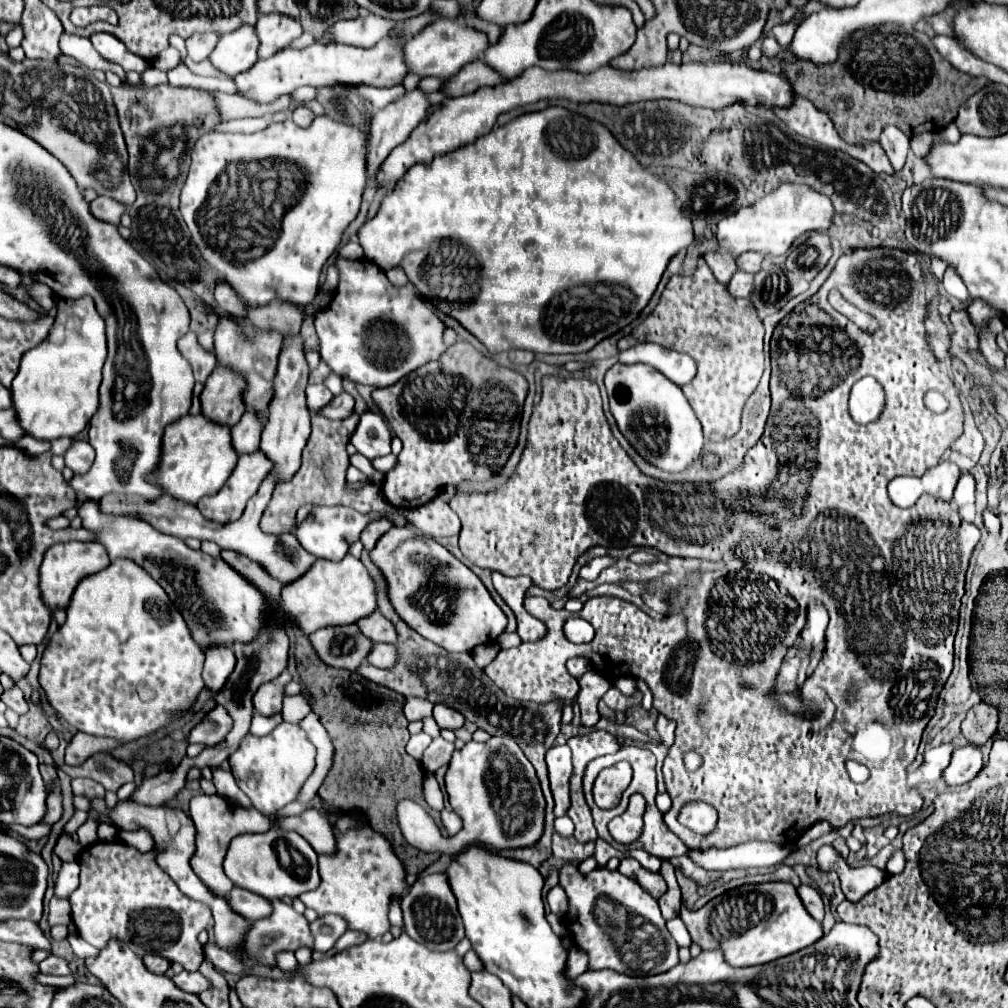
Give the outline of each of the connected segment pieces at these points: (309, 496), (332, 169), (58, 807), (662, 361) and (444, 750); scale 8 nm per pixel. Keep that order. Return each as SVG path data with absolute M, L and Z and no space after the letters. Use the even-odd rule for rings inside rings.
M313 414L313 432L307 440L307 446L303 450L303 464L297 470L297 474L287 480L279 482L269 506L263 512L261 518L261 530L267 534L283 534L283 532L293 532L295 528L295 512L303 504L321 504L321 506L349 506L361 514L377 512L377 514L389 514L395 508L381 496L381 492L359 492L359 490L347 490L345 484L345 468L349 466L349 454L347 454L347 444L351 440L351 434L357 428L359 416L353 414L347 420L333 422L327 420L319 414Z
M315 116L313 124L309 128L299 128L291 120L285 120L285 122L279 122L279 124L271 124L269 128L255 132L255 134L207 132L195 142L195 146L191 150L191 168L189 168L185 186L181 190L181 206L179 206L183 220L185 220L191 234L201 234L195 218L197 210L203 206L207 192L209 192L209 186L217 180L219 172L225 170L227 162L231 162L231 160L265 160L265 158L279 156L279 158L285 158L285 160L297 164L299 170L301 170L303 194L297 196L299 200L287 208L287 212L285 212L285 216L279 224L279 236L275 236L275 244L271 244L267 248L267 254L253 256L253 260L241 264L241 262L231 262L227 258L221 258L221 252L215 252L215 248L211 248L209 244L205 244L205 242L201 244L201 254L205 256L205 260L219 272L221 278L225 278L237 290L237 294L241 294L247 300L247 306L265 306L273 298L283 298L283 300L289 300L289 302L295 302L295 304L307 304L315 298L323 264L335 252L345 226L359 212L361 194L363 194L363 188L365 188L365 182L367 182L369 126L371 126L369 116L365 116L363 126L349 126L349 124L333 122L327 116Z
M59 778L51 784L51 794L47 798L47 814L45 814L45 820L43 822L49 822L49 824L55 824L61 814L63 814L63 794L61 794L61 782Z
M641 342L629 350L619 352L621 364L649 364L667 376L673 384L682 387L693 380L697 374L697 362L683 352L673 352L669 348L661 348L651 342Z
M439 736L439 738L435 738L435 740L429 744L429 748L425 750L423 758L421 758L421 762L423 762L425 770L427 770L427 772L431 772L431 774L435 774L435 770L437 770L437 768L447 766L447 764L449 764L449 760L451 760L453 750L455 750L455 748L453 748L453 744L451 744L451 742L445 742L441 736Z

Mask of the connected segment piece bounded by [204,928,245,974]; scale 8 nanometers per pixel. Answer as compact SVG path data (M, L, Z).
M213 929L207 930L209 940L204 946L205 958L208 959L215 969L221 972L240 974L245 971L244 966L237 961L231 954L218 948L215 944Z

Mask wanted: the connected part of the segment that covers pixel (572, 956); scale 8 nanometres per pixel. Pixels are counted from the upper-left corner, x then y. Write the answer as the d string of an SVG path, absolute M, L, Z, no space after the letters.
M573 946L573 950L569 950L569 956L567 956L567 964L565 964L565 976L569 980L575 980L581 972L587 970L587 958L585 954Z

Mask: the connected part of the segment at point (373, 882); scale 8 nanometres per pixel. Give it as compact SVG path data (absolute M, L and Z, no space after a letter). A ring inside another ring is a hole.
M369 826L351 828L347 832L333 830L337 840L337 850L333 854L321 854L319 888L301 894L299 898L307 908L313 908L317 916L337 914L343 916L349 930L365 932L369 940L381 938L389 932L389 904L395 898L403 898L409 892L405 882L405 866L395 854L395 848L387 836L381 836Z

